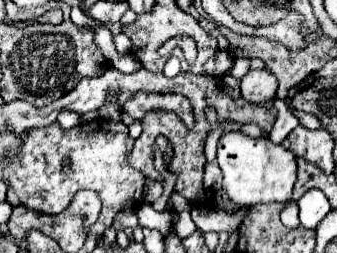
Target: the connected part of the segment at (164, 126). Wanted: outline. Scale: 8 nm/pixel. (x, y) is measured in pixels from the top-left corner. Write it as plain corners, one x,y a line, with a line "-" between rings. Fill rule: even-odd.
149,111
149,115
145,115
141,123
143,123
143,133
141,139
135,141
133,153
141,153
141,149
153,151
153,143
157,135
165,135
177,149
177,145
183,145
187,131
191,131
185,127
179,115
173,115
169,111

